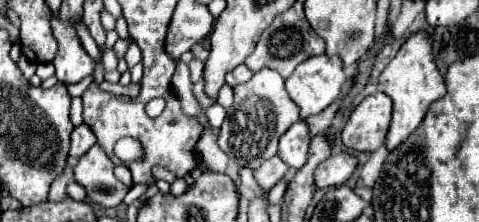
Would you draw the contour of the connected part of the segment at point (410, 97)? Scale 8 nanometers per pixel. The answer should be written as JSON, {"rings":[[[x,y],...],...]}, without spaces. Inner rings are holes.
{"rings":[[[427,31],[413,33],[385,67],[379,77],[379,83],[393,99],[393,119],[385,141],[387,149],[393,151],[401,141],[405,141],[405,137],[409,137],[409,133],[413,133],[413,129],[417,129],[417,123],[421,123],[429,105],[445,95],[445,83],[433,59],[433,37]]]}

